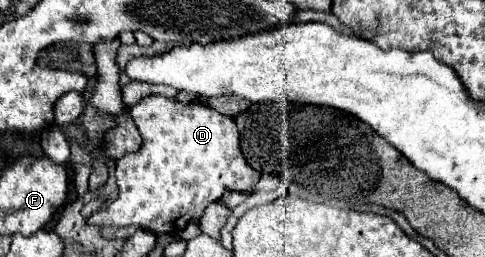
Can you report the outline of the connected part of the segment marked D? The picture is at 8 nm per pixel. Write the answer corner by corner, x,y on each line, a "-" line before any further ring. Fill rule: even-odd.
150,94
144,96
138,104
130,108
130,116
142,136
142,144
136,152
128,152
116,160
116,182
120,188
120,196
108,204
108,208
92,214
88,224
94,226
114,226
124,228
136,224
154,234
164,232
182,232
190,222
198,222
204,214
204,208
216,202
226,192
242,192
252,194
260,180
260,172
256,172
242,156
240,150
240,134
236,122
206,104
178,104
170,98

